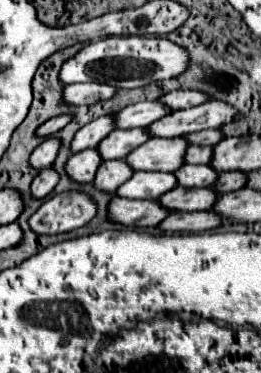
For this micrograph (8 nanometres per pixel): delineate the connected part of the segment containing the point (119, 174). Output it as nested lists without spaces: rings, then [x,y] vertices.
[[[107,160],[101,162],[97,170],[95,186],[105,192],[115,192],[131,176],[133,176],[133,168],[125,160]]]

